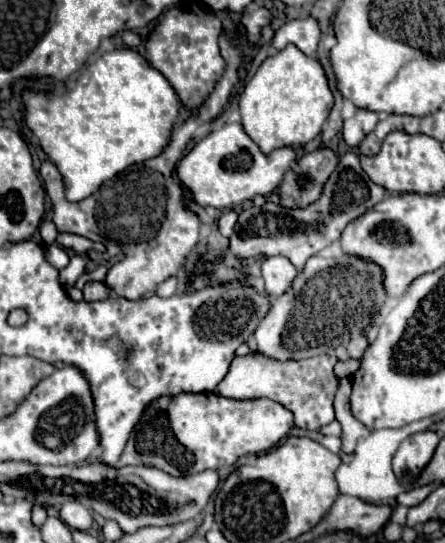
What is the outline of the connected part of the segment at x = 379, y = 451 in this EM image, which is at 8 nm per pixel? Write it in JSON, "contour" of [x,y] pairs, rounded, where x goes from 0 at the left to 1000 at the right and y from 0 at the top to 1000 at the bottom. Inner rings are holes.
{"contour":[[[897,788],[892,792],[838,792],[829,807],[816,810],[816,818],[802,821],[793,836],[766,836],[766,858],[757,866],[757,891],[766,910],[784,910],[825,924],[870,924],[883,921],[901,899],[892,895],[888,873],[879,866],[879,843],[892,832],[901,810],[897,810]]]}

